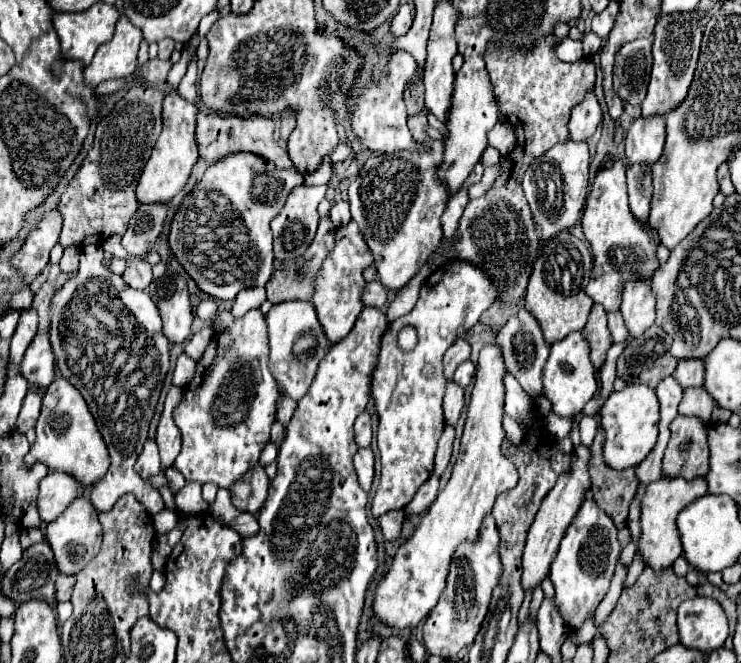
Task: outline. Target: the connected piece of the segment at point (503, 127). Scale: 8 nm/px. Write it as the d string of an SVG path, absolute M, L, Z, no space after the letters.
M499 120L495 128L489 132L489 144L501 152L501 156L507 156L515 146L515 130L509 126L509 122Z

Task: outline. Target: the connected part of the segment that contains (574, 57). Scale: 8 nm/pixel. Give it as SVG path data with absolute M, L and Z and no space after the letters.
M565 38L557 48L557 58L561 58L561 62L579 62L583 58L581 42Z

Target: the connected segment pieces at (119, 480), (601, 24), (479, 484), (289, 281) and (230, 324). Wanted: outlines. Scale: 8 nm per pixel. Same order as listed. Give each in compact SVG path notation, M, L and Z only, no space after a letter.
M83 246L77 274L71 276L51 296L47 330L49 330L49 342L53 346L53 354L57 354L59 374L67 378L85 398L111 456L111 466L107 474L101 480L97 480L89 490L91 494L89 498L93 506L99 512L111 510L117 498L131 492L139 498L139 502L145 506L145 510L149 510L151 516L157 516L159 512L165 510L161 494L155 488L151 488L145 480L141 480L133 470L133 464L141 454L143 444L147 442L149 424L153 420L159 392L165 374L169 370L169 340L161 332L161 316L155 302L149 298L149 292L133 290L131 286L125 286L125 280L119 274L113 274L103 264L101 246Z
M609 2L609 6L601 12L601 14L595 14L593 18L593 24L591 24L591 30L601 36L603 40L609 36L611 28L613 28L613 22L617 18L617 10L619 10L619 2Z
M489 342L479 352L473 394L467 406L467 422L451 478L447 486L439 492L429 512L423 516L415 534L399 548L399 552L393 558L391 570L377 588L373 610L375 616L389 626L417 626L419 620L427 616L433 610L433 606L437 606L439 596L447 586L449 562L455 554L449 552L449 546L457 548L461 542L475 542L481 522L485 520L485 516L491 514L497 494L517 484L515 466L505 456L501 456L501 444L505 440L503 378L505 364L501 348L495 342Z
M325 216L319 222L319 230L315 234L315 240L307 248L307 252L301 256L301 260L283 262L277 270L273 270L273 276L265 286L267 288L267 300L271 304L281 304L285 300L311 300L313 290L315 290L315 280L317 280L319 270L321 270L321 262L329 256L329 250L333 250L333 242L335 242L335 224L329 216Z
M259 308L249 310L241 318L233 318L223 310L213 322L213 328L215 326L223 326L225 334L217 334L207 346L203 358L197 362L195 378L185 386L183 402L173 414L175 424L183 432L183 450L173 466L185 476L185 480L197 480L201 484L213 482L219 488L231 488L237 478L243 478L245 472L257 464L261 450L267 446L281 390L269 372L269 338L265 314Z

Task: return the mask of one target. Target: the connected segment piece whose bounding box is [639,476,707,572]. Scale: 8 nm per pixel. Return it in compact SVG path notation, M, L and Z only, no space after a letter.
M661 476L657 482L651 482L647 486L647 494L641 500L641 534L643 536L639 542L639 550L649 568L653 568L655 572L659 572L661 568L671 568L671 564L683 554L675 518L685 506L689 506L693 500L701 498L703 494L707 494L705 478L697 478L697 482L685 482L685 478L673 478L673 482L669 482L669 478Z

